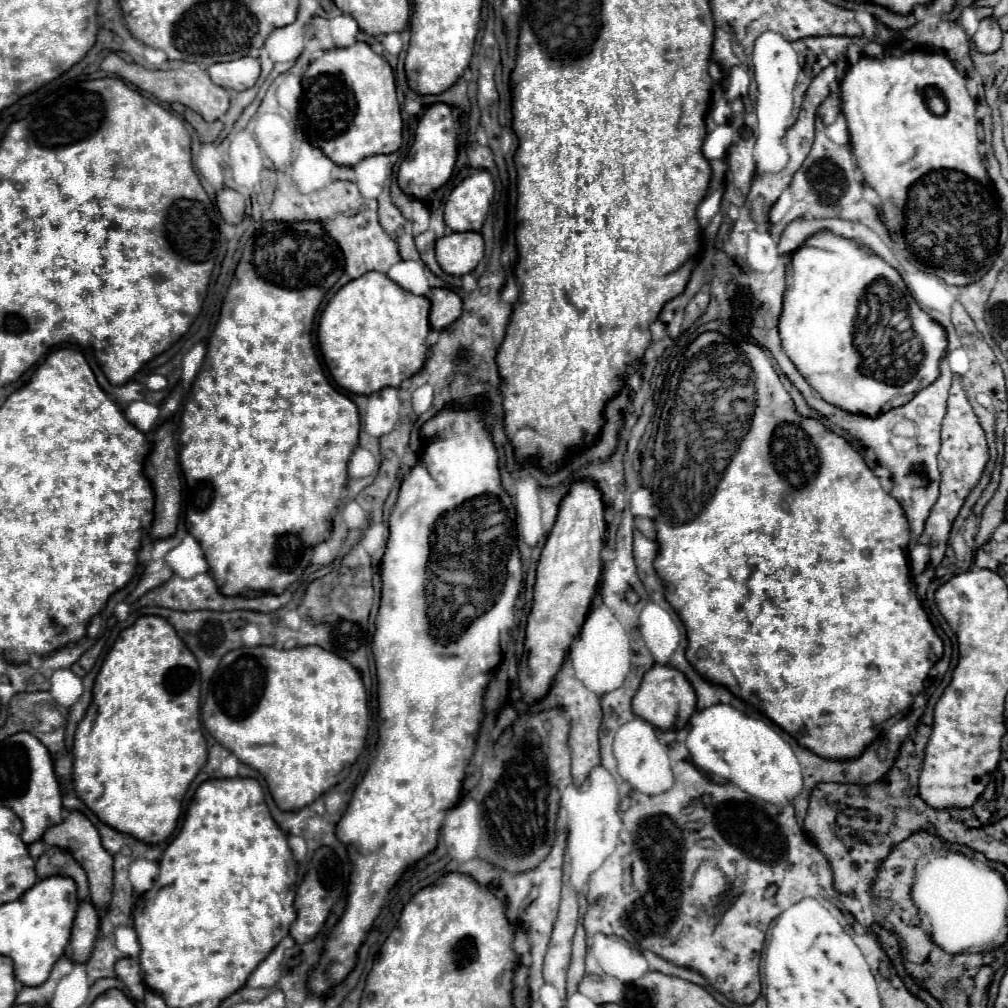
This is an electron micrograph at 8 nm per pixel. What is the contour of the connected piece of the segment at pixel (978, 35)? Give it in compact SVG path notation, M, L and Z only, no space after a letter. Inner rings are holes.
M987 16L979 22L977 32L973 34L973 42L979 52L991 54L1001 48L1001 28L993 16Z

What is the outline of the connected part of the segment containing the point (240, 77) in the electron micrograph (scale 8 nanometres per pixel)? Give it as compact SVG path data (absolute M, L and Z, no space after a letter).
M245 56L245 58L233 60L233 62L211 64L207 68L207 72L209 72L211 80L217 86L235 88L235 90L247 90L247 88L251 88L257 82L261 66L259 66L257 58Z

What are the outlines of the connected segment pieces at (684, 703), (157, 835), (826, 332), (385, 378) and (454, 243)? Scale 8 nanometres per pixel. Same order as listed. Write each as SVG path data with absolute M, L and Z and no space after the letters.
M653 664L653 668L645 672L643 682L633 698L633 712L659 730L679 730L695 712L695 702L695 690L681 670L667 664Z
M141 616L133 626L123 630L119 638L115 640L113 648L105 656L105 662L95 678L93 686L93 700L85 712L85 718L79 722L77 732L75 732L75 742L73 742L73 786L75 794L87 804L87 808L103 822L109 824L109 828L117 828L117 832L129 834L131 838L143 842L143 844L161 844L165 838L171 836L171 832L177 826L177 818L181 814L181 802L183 796L191 784L191 780L197 776L197 772L205 766L207 762L207 742L201 732L201 722L199 722L199 668L197 668L195 656L189 652L189 648L183 644L183 640L177 636L175 628L161 616Z
M829 230L815 232L791 254L779 334L785 354L825 402L867 416L905 404L919 390L933 384L939 376L941 354L947 348L945 328L919 308L897 270L855 240Z
M365 272L365 276L347 282L339 292L329 300L319 318L317 340L323 354L323 362L329 368L333 380L351 394L373 394L387 386L399 386L403 378L421 370L427 358L425 338L431 332L429 326L429 308L431 302L425 296L415 296L405 292L399 284L389 280L381 272Z
M451 232L435 244L437 262L449 276L463 276L475 270L485 254L483 238L479 232Z

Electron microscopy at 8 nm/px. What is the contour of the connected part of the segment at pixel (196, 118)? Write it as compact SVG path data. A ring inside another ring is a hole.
M185 110L183 112L183 118L195 128L197 136L201 142L215 142L219 132L223 130L223 122L221 120L215 120L215 122L205 122L197 112L193 110Z

